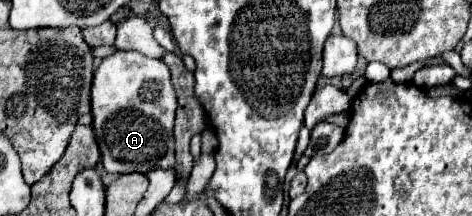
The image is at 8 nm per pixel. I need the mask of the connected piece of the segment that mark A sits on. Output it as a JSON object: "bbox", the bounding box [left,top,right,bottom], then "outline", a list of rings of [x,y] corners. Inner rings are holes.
{"bbox":[91,50,177,172],"outline":[[[115,50],[103,58],[91,88],[93,130],[107,172],[141,172],[175,166],[173,114],[177,98],[173,94],[171,74],[163,60],[139,52]]]}

